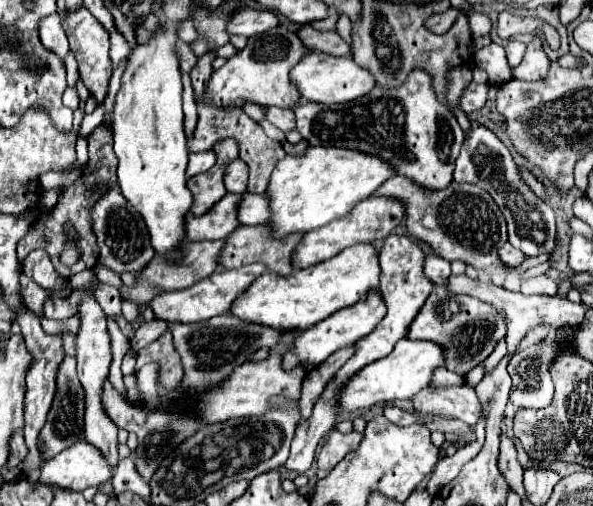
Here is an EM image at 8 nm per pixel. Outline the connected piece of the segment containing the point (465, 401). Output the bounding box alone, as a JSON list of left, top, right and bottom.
[414,385,480,425]

